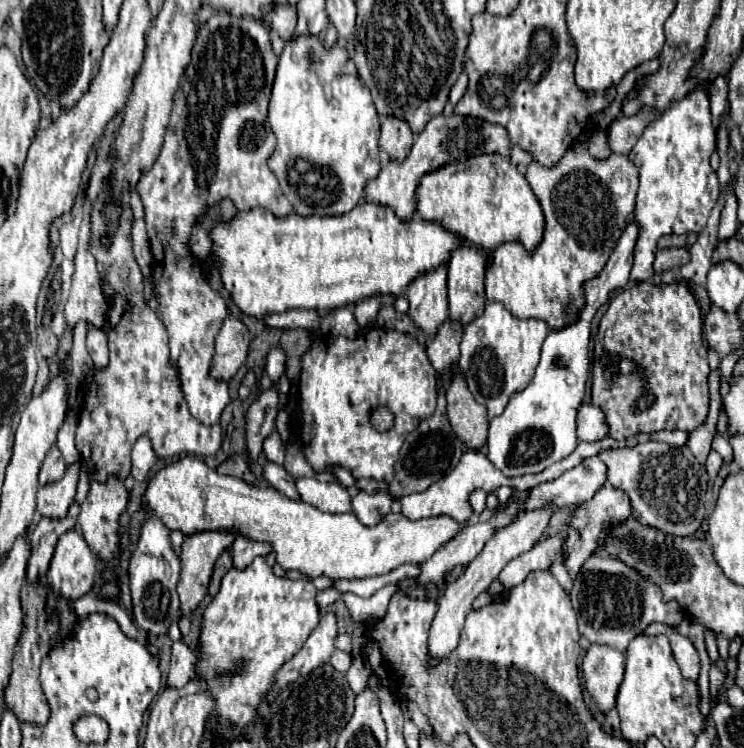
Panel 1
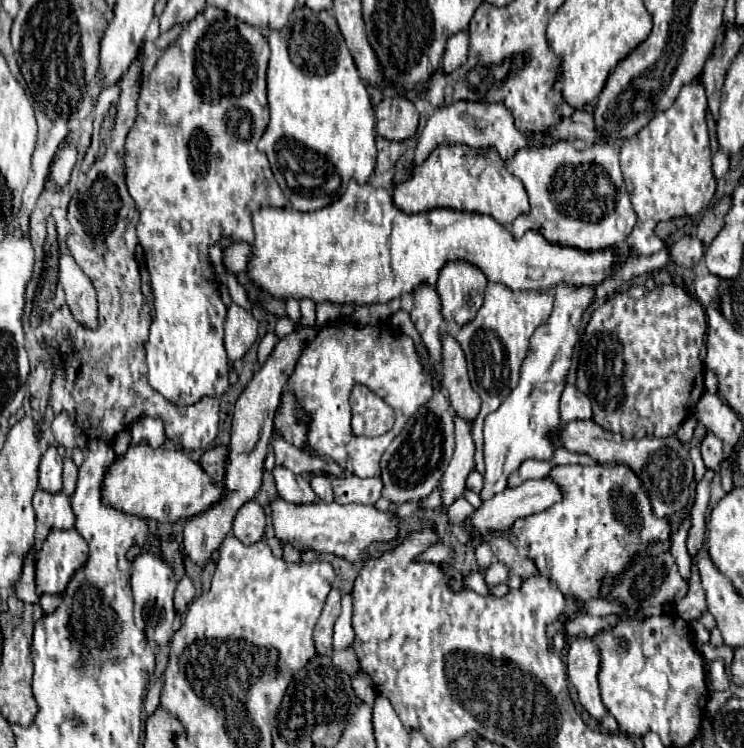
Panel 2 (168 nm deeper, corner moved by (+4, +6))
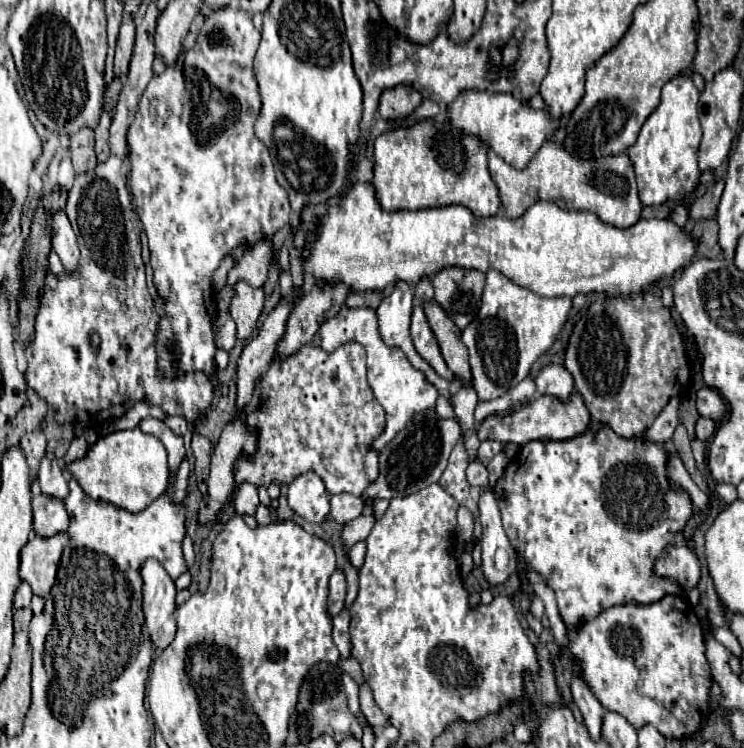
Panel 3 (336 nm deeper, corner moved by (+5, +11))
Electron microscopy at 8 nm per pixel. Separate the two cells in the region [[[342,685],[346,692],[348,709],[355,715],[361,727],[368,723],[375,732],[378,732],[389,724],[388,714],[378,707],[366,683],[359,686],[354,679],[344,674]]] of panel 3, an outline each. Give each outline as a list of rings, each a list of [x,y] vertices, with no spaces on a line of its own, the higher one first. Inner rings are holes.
[[[343,675],[342,678],[342,687],[344,687],[344,690],[346,692],[346,696],[347,696],[347,703],[348,703],[348,709],[350,709],[351,713],[353,713],[353,715],[355,715],[354,717],[356,717],[358,720],[358,722],[360,723],[361,727],[364,727],[368,722],[368,720],[366,719],[364,713],[362,713],[362,710],[360,709],[360,704],[359,704],[359,685],[356,683],[356,681],[354,681],[354,679],[352,679],[349,675]]]
[[[366,683],[361,684],[360,689],[360,709],[364,713],[368,724],[375,730],[375,732],[382,731],[386,724],[389,724],[388,714],[384,713],[380,707],[374,701],[374,696],[372,696],[372,691]]]

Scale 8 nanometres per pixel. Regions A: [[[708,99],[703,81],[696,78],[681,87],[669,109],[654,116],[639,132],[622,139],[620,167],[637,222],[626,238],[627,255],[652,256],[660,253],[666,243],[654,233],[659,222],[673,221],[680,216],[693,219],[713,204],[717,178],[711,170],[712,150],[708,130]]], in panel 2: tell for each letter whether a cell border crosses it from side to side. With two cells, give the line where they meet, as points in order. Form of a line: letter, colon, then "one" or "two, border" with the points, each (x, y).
A: one

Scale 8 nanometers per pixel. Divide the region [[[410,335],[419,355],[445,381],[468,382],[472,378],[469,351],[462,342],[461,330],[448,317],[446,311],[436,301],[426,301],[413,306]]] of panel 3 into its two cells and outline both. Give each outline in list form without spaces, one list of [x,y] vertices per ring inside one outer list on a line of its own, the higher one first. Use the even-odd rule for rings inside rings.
[[[426,301],[422,304],[426,320],[438,341],[444,362],[453,371],[456,380],[462,383],[468,382],[472,378],[469,351],[462,342],[461,330],[436,301]]]
[[[422,303],[414,304],[413,306],[410,335],[416,351],[434,369],[435,373],[445,381],[455,381],[456,377],[444,362],[438,341],[436,341],[434,332],[428,325]]]

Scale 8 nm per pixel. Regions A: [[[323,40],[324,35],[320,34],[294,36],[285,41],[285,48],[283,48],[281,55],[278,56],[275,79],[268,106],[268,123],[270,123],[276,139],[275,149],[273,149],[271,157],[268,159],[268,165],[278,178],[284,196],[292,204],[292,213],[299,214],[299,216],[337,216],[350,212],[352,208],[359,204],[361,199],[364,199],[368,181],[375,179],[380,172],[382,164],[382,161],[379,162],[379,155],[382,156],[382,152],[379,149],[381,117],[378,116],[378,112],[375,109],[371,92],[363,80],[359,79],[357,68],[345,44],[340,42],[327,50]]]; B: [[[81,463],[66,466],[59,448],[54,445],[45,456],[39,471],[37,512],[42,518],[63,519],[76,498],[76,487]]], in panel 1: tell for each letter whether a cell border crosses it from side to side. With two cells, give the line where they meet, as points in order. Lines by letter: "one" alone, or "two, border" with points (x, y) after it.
A: one
B: two, border (68, 467), (58, 480), (40, 486)

